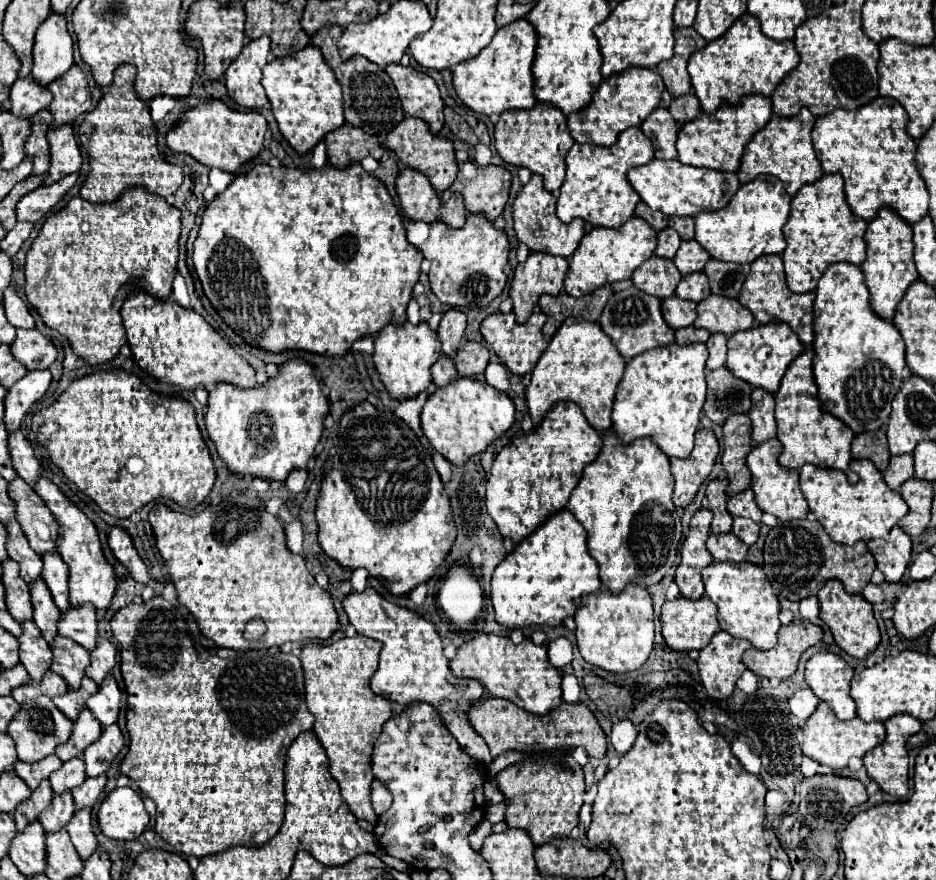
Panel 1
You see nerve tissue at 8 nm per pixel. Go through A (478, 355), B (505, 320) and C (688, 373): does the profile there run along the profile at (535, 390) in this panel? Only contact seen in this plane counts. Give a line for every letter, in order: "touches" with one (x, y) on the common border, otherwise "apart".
A: apart
B: touches (540, 356)
C: touches (615, 394)

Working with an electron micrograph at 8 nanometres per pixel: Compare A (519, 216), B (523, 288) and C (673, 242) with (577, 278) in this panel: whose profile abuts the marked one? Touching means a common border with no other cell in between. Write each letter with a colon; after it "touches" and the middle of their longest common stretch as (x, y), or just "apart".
A: touches (577, 246)
B: touches (566, 274)
C: touches (656, 242)

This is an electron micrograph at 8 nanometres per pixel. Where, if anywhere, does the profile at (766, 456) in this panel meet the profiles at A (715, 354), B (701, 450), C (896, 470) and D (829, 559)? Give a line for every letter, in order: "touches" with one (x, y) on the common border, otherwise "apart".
A: apart
B: apart
C: apart
D: touches (792, 520)

